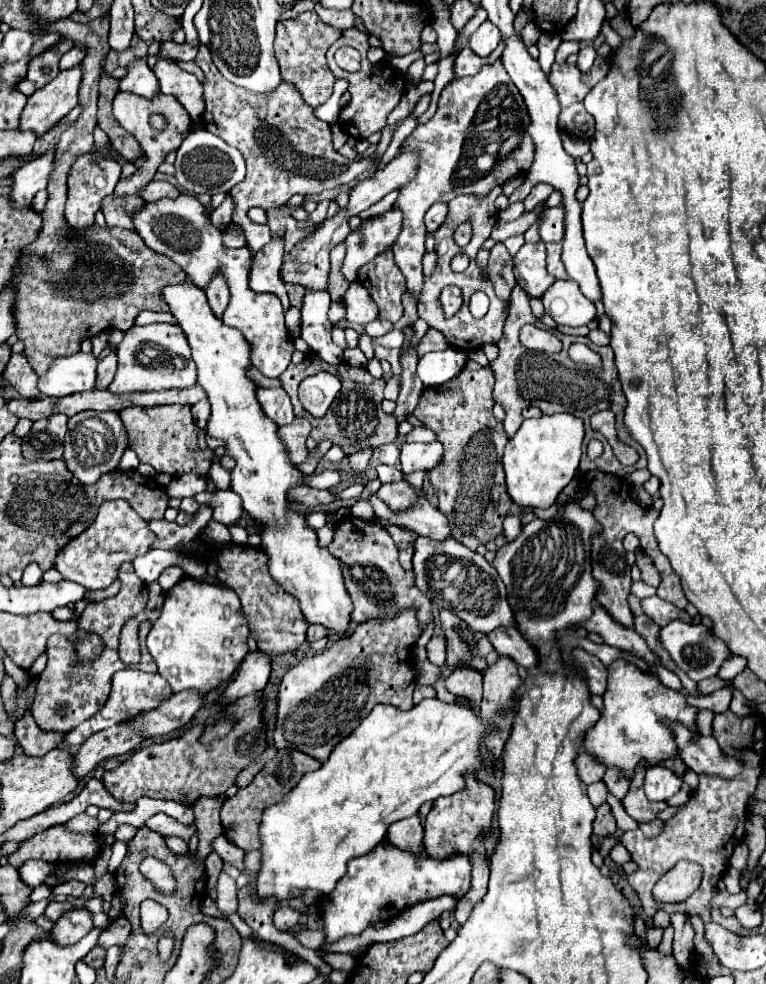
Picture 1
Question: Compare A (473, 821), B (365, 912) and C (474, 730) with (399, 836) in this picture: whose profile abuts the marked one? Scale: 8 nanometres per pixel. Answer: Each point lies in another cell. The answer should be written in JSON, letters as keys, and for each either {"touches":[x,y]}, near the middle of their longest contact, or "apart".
{"A":{"touches":[423,833]},"B":{"touches":[403,849]},"C":{"touches":[398,821]}}

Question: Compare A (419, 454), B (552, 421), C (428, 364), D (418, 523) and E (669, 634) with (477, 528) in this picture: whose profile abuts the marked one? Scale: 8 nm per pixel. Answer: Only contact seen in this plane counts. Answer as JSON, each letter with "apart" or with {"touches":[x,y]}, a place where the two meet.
{"A":{"touches":[442,455]},"B":{"touches":[504,472]},"C":{"touches":[450,379]},"D":{"touches":[447,520]},"E":"apart"}

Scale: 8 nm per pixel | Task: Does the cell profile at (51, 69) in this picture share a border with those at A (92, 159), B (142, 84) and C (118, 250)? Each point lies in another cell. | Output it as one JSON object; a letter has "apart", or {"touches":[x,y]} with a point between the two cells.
{"A":"apart","B":"apart","C":{"touches":[70,39]}}

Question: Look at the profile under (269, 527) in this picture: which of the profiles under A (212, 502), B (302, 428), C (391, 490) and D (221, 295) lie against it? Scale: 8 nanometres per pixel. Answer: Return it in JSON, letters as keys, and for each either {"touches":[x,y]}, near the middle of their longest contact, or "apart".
{"A":{"touches":[240,500]},"B":{"touches":[284,446]},"C":"apart","D":{"touches":[209,305]}}

